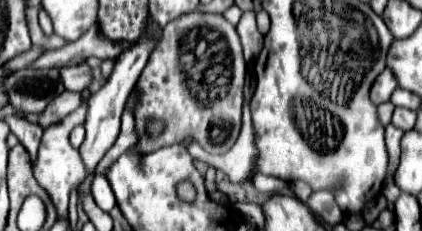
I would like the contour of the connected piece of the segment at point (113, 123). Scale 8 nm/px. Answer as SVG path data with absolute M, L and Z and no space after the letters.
M148 25L148 31L146 35L142 35L142 39L128 51L124 51L118 59L116 59L116 65L112 69L112 75L108 79L108 83L94 95L90 95L88 99L88 113L86 113L86 139L84 143L80 145L80 157L84 161L84 167L86 167L86 173L88 175L94 175L96 171L96 165L100 163L100 159L104 157L104 153L114 145L116 137L118 137L118 131L120 131L120 115L124 111L124 105L126 105L126 99L128 95L132 93L132 89L136 87L136 81L140 77L140 71L144 69L146 61L148 61L148 55L152 53L152 49L156 47L158 39L160 39L160 27L154 27L154 25Z

